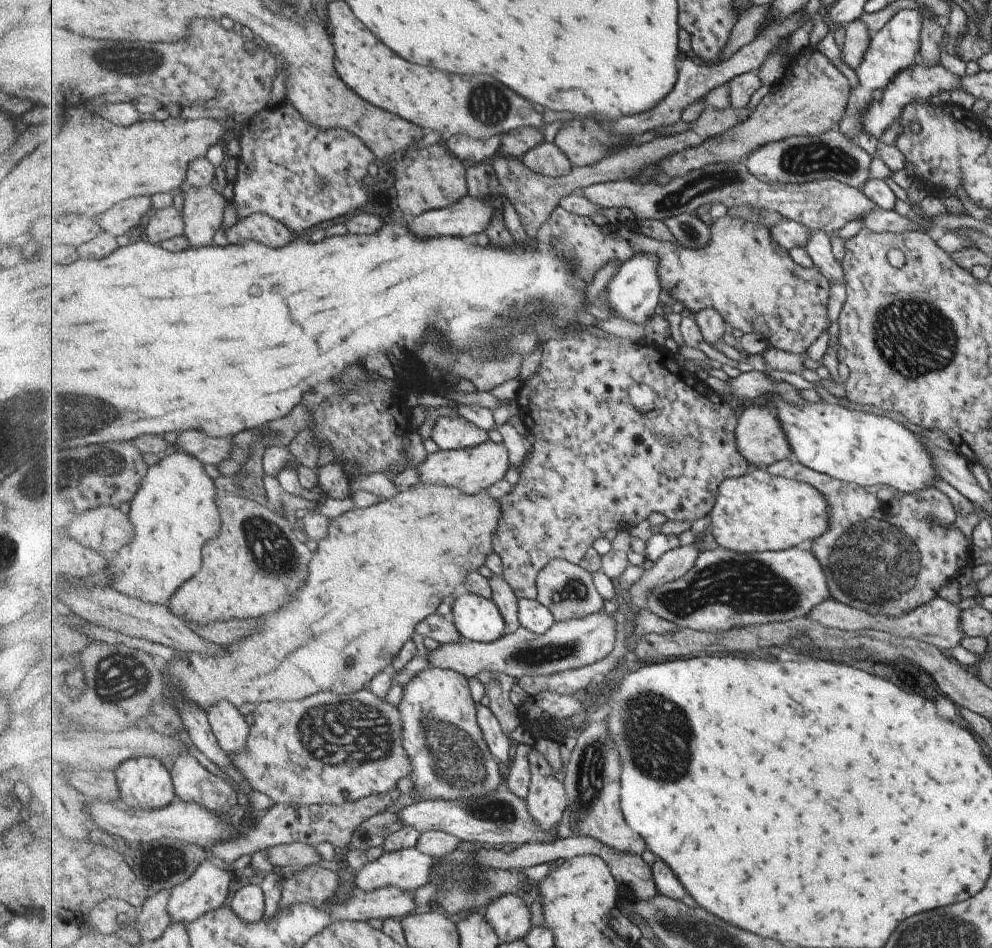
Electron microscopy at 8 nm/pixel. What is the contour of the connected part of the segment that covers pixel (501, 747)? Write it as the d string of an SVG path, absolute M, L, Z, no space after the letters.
M477 703L477 720L480 722L481 730L485 734L485 742L492 750L493 756L498 759L501 764L509 764L511 762L511 740L507 738L507 734L503 732L499 719L495 716L491 706L483 706Z

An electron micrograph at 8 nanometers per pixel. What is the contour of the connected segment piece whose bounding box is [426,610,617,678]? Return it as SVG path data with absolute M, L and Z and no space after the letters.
M603 610L601 614L591 614L589 618L556 622L545 634L535 634L522 626L492 643L480 643L462 637L459 642L440 643L435 650L428 650L426 660L431 667L451 669L466 677L494 672L521 678L579 670L594 665L615 650L617 618L613 615Z

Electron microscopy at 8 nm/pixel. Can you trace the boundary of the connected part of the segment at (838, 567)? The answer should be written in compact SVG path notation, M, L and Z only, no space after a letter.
M786 458L785 460L776 462L767 468L768 471L777 476L787 477L793 480L801 482L809 482L809 486L816 487L817 490L825 496L827 500L827 505L829 507L828 511L828 528L825 530L821 536L814 538L807 545L811 554L816 558L821 570L825 571L825 582L827 590L830 592L830 598L845 604L845 606L850 606L857 610L866 612L867 614L882 614L889 617L899 617L903 614L908 615L908 612L915 610L917 606L921 606L930 600L935 600L937 598L938 590L947 582L952 579L957 578L962 574L962 570L967 568L967 556L969 556L969 550L973 547L972 543L965 539L965 536L957 527L953 528L953 521L955 520L955 512L951 503L947 498L947 495L936 489L935 487L925 488L925 490L917 490L913 494L905 494L905 492L899 492L893 487L887 485L875 485L862 487L859 485L841 482L837 479L831 478L827 474L819 474L817 471L811 470L808 466L801 464L799 460Z

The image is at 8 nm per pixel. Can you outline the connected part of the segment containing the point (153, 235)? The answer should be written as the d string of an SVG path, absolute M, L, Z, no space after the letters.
M169 207L161 210L153 210L150 221L145 225L147 239L153 244L159 245L162 241L181 236L185 232L185 218L183 211Z

